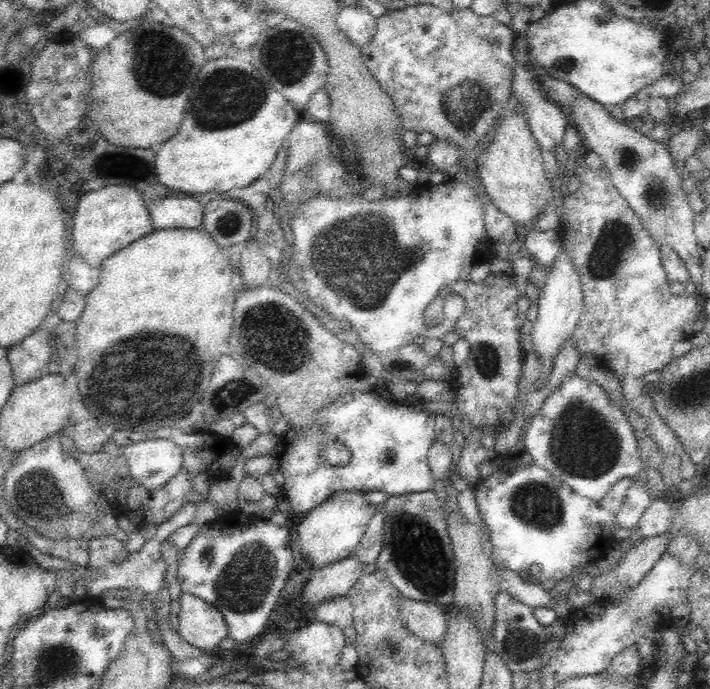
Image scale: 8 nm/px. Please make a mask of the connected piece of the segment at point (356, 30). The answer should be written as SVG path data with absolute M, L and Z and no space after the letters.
M364 5L344 6L337 16L338 28L360 48L373 37L377 18Z

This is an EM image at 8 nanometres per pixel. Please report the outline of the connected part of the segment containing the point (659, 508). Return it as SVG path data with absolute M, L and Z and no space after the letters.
M654 497L640 517L635 529L642 539L662 534L671 528L673 516L674 510L667 499Z

